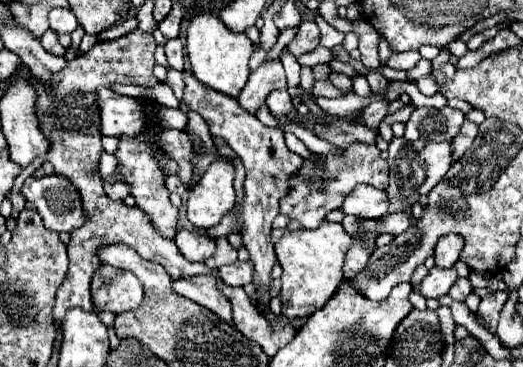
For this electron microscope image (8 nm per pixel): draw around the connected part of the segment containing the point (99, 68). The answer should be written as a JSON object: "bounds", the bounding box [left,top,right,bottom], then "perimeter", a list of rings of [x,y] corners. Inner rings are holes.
{"bounds":[33,29,215,325],"perimeter":[[[139,29],[113,39],[113,41],[97,41],[85,57],[77,57],[77,73],[71,75],[71,87],[69,83],[61,85],[61,79],[55,79],[53,89],[45,89],[37,79],[33,85],[37,87],[37,117],[41,123],[41,131],[51,141],[49,161],[55,167],[57,175],[69,177],[77,191],[83,197],[87,223],[71,233],[71,241],[67,245],[69,253],[69,273],[65,277],[65,283],[57,291],[55,301],[55,325],[61,325],[63,313],[71,307],[81,307],[85,311],[93,309],[91,301],[91,277],[99,267],[97,261],[97,249],[101,245],[111,243],[125,243],[133,247],[141,257],[161,263],[171,279],[187,277],[187,275],[201,275],[201,273],[213,273],[215,269],[209,269],[205,263],[189,263],[177,249],[175,241],[163,239],[163,235],[153,227],[149,217],[139,207],[127,207],[123,201],[113,201],[103,193],[103,179],[97,173],[99,169],[99,155],[103,153],[101,147],[101,131],[99,131],[99,113],[97,113],[97,87],[109,87],[113,83],[121,85],[141,85],[141,87],[153,87],[157,85],[157,77],[153,75],[155,65],[155,39],[149,33],[143,33]]]}

